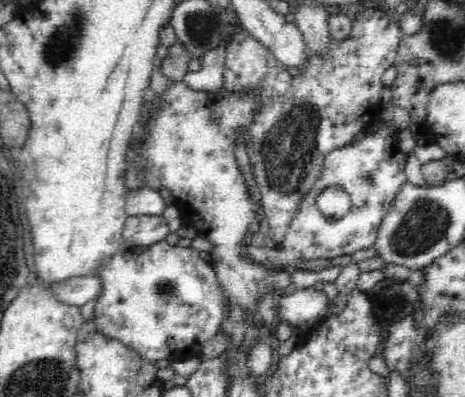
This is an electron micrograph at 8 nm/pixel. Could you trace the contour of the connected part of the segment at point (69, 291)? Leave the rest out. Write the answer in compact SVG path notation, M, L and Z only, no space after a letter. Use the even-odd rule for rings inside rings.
M88 276L65 284L52 285L51 291L58 301L80 308L99 297L101 285L97 277Z

